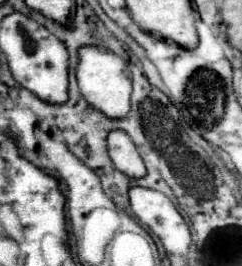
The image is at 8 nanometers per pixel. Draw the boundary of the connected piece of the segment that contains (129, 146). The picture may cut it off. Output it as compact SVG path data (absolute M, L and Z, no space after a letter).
M119 129L109 131L107 145L109 145L109 157L121 173L125 173L131 179L139 179L145 175L143 159L139 157L135 143L129 139L129 135L125 135L125 131Z

